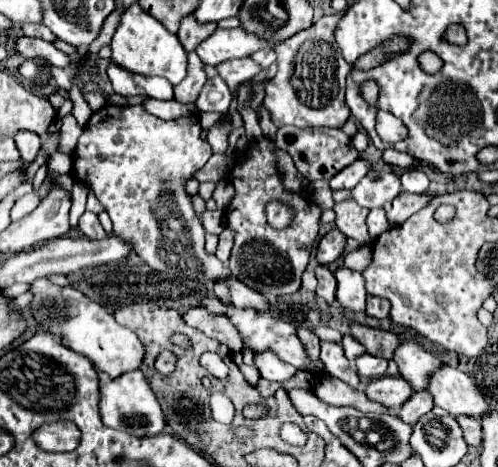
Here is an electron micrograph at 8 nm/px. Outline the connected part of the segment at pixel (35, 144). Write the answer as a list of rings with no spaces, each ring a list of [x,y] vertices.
[[[20,131],[14,135],[18,151],[26,163],[32,163],[40,151],[40,137],[30,131]]]

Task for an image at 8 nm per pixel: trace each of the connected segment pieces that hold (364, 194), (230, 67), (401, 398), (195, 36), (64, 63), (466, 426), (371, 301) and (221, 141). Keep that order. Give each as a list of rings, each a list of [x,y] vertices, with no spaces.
[[[370,169],[364,179],[352,189],[352,199],[366,209],[382,207],[384,203],[392,201],[398,193],[402,191],[400,187],[400,177],[388,171],[376,171]]]
[[[232,59],[232,61],[224,61],[218,67],[220,77],[228,83],[228,87],[234,91],[242,81],[246,79],[254,79],[260,73],[260,65],[254,59]]]
[[[388,375],[380,377],[380,379],[372,379],[366,387],[368,399],[378,401],[384,407],[390,407],[390,409],[402,407],[410,399],[412,393],[414,393],[412,387],[404,379],[388,377]]]
[[[192,15],[184,17],[180,23],[180,31],[178,31],[178,39],[182,43],[182,47],[190,53],[194,51],[206,37],[210,37],[216,31],[216,23],[208,23],[208,25],[198,25],[196,19]]]
[[[22,37],[16,41],[16,49],[18,53],[22,53],[28,59],[34,57],[42,57],[44,63],[52,65],[52,67],[60,67],[60,69],[68,69],[68,55],[64,55],[62,51],[58,51],[52,43],[42,41],[42,39],[30,39],[30,37]]]
[[[460,415],[456,419],[458,419],[458,423],[464,431],[466,443],[472,445],[472,447],[480,447],[480,443],[482,443],[482,425],[480,425],[480,421],[472,419],[472,417],[464,417],[464,415]]]
[[[368,297],[366,313],[376,319],[386,319],[386,317],[390,317],[390,301],[384,301],[380,297]]]
[[[220,117],[210,129],[208,129],[208,143],[212,147],[214,153],[226,153],[226,147],[228,147],[228,135],[234,131],[234,125],[232,121],[224,117]]]

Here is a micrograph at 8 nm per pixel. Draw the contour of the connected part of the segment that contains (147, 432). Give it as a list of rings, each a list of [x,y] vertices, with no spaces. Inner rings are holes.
[[[142,371],[124,373],[122,377],[100,387],[100,415],[102,415],[104,425],[112,429],[130,427],[130,433],[136,437],[154,437],[166,427],[160,403],[156,395],[152,393]]]

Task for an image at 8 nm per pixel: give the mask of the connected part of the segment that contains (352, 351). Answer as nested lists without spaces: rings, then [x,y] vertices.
[[[344,335],[344,341],[342,341],[342,347],[344,347],[344,351],[346,351],[346,357],[354,363],[360,355],[364,355],[366,351],[364,351],[364,347],[354,339],[354,337],[350,337],[350,335]]]

